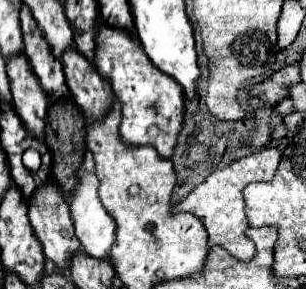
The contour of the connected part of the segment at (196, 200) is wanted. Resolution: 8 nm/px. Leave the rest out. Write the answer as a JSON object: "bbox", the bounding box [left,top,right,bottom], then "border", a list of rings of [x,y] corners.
{"bbox":[172,148,282,262],"border":[[[264,148],[250,156],[244,156],[236,162],[228,164],[226,168],[212,172],[182,202],[178,202],[172,208],[172,212],[190,212],[190,214],[198,216],[208,232],[210,246],[222,246],[224,250],[228,250],[228,254],[232,258],[236,258],[240,262],[250,262],[256,254],[256,248],[254,248],[254,242],[248,236],[244,236],[244,230],[248,228],[248,224],[246,224],[242,190],[250,182],[270,182],[276,174],[280,160],[282,160],[282,154],[276,148]]]}

